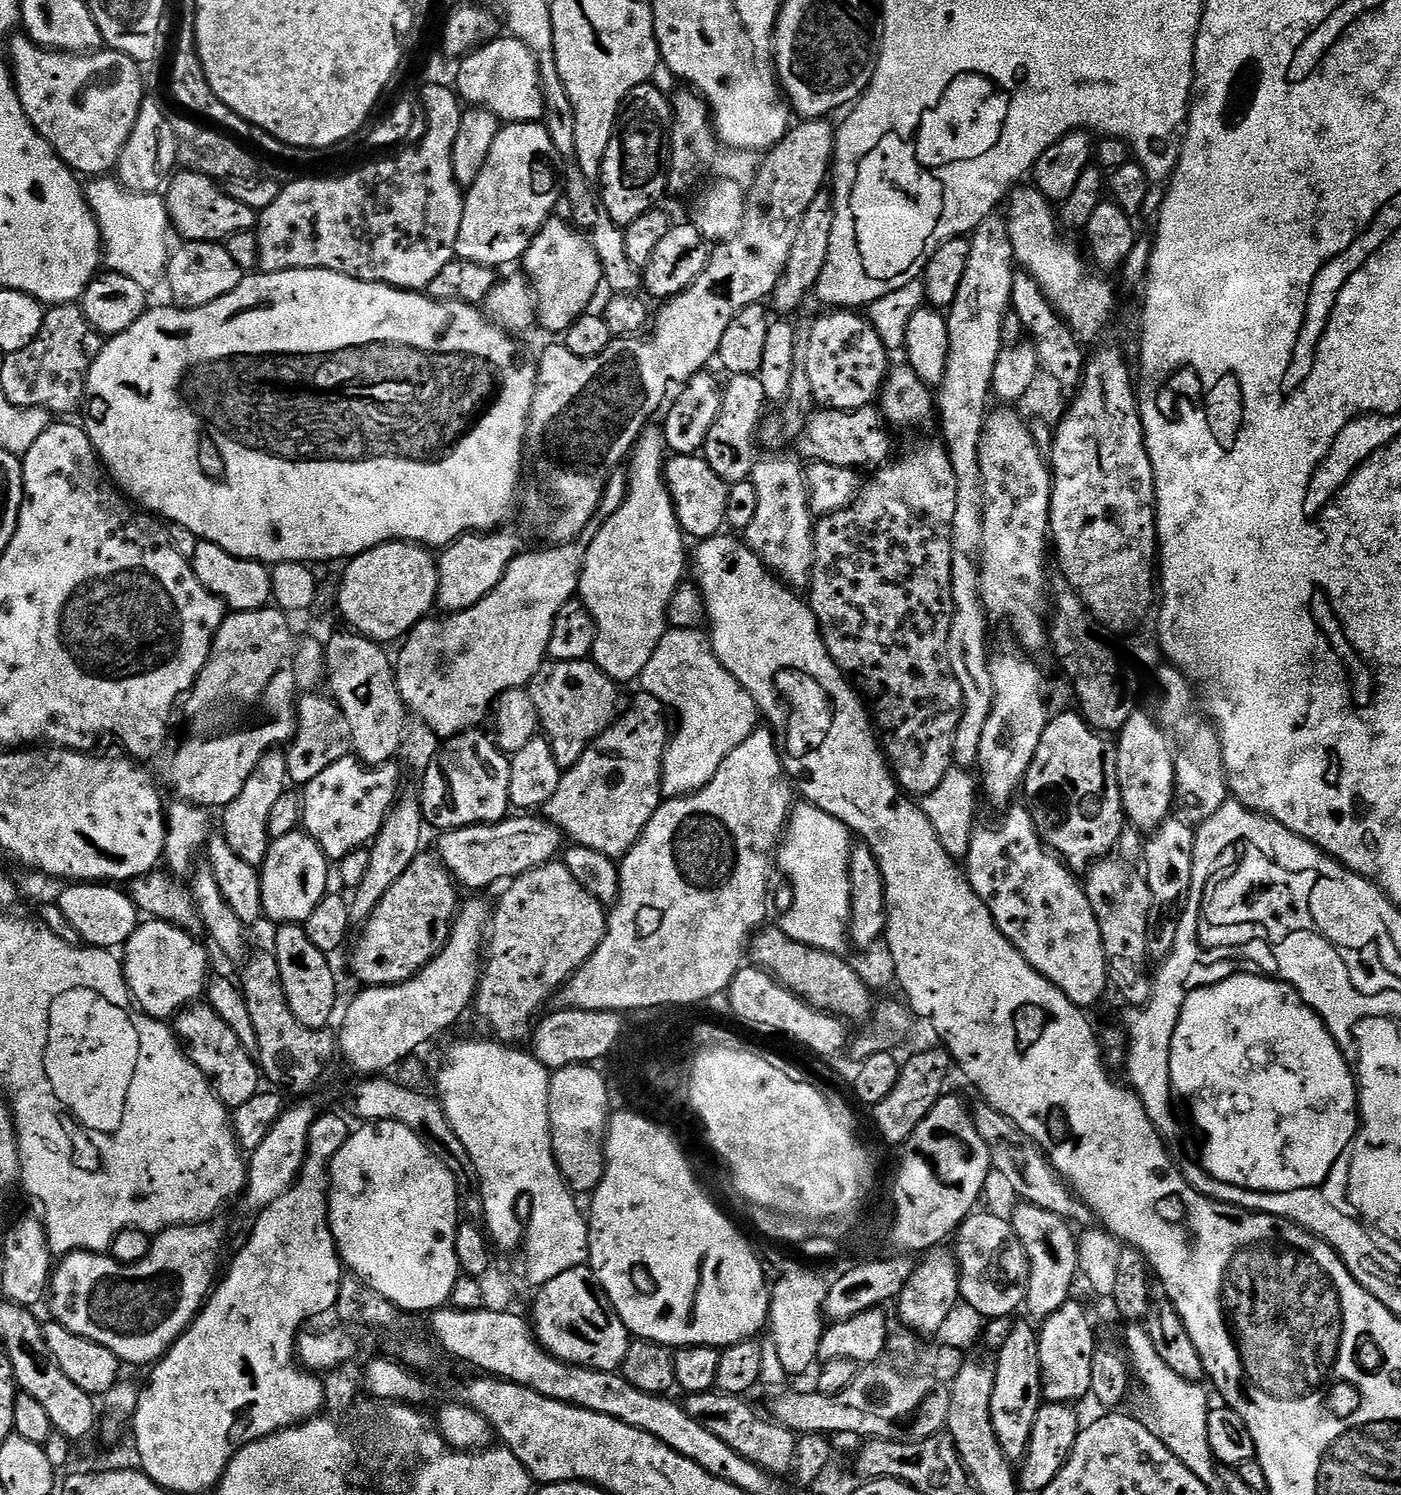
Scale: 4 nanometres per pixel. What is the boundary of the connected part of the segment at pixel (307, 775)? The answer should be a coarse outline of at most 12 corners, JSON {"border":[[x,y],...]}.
{"border":[[304,694],[286,748],[288,779],[303,786],[353,751],[335,700]]}

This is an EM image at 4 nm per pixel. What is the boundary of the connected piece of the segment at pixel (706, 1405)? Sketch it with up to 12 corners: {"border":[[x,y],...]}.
{"border":[[742,1396],[683,1401],[710,1434],[769,1474],[793,1467],[797,1433]]}

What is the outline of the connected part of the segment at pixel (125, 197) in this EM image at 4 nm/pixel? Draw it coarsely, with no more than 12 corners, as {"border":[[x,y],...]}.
{"border":[[87,185],[111,271],[152,290],[168,267],[165,197]]}

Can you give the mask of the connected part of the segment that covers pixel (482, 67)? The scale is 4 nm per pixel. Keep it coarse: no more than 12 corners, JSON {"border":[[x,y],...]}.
{"border":[[497,38],[459,61],[465,105],[509,124],[540,122],[536,59]]}

